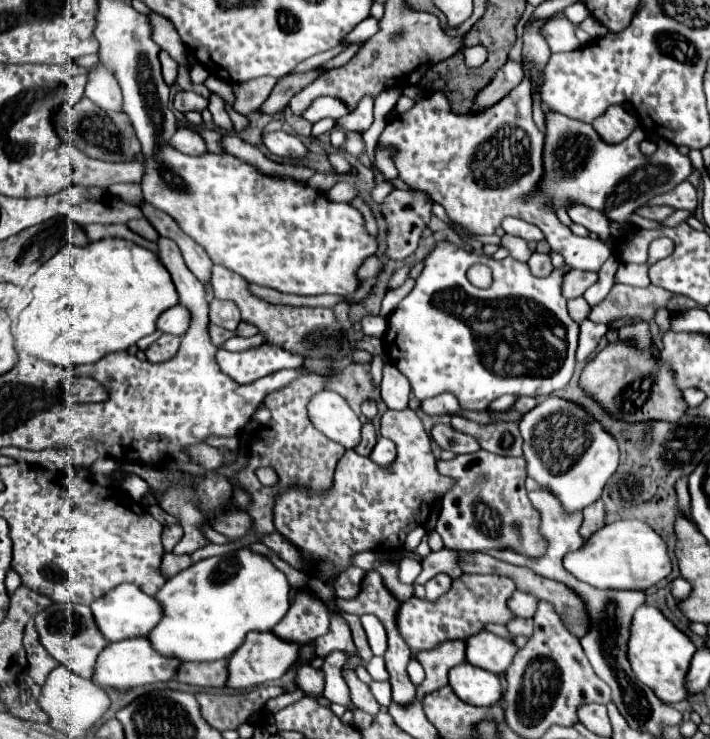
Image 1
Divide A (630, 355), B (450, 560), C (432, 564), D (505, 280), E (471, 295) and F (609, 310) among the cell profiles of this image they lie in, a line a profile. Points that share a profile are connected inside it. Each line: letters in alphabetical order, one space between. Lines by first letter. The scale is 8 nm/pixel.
A
B C
D E
F

